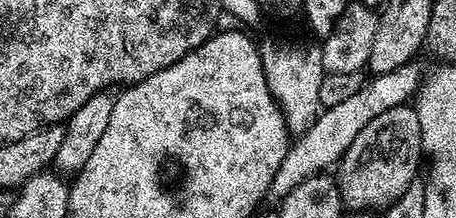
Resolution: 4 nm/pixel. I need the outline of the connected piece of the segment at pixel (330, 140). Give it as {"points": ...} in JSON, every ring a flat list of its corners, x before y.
{"points":[[407,65,383,75,374,75,371,83,370,80,363,82,360,93,354,93,345,101,322,109,312,127,297,136,291,142,288,153,284,153,284,161,280,161,280,169,274,174,270,186,269,198,281,201,288,197,288,193,292,193,292,189,296,189,296,185,300,185,300,181,308,181,308,177,329,172,341,160,348,145,356,141,356,133,360,133,368,121,380,117,380,113,388,113,388,109,409,104,417,96,424,79,423,72,418,72,416,68]]}

